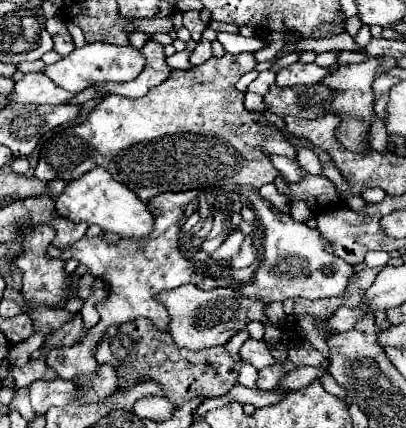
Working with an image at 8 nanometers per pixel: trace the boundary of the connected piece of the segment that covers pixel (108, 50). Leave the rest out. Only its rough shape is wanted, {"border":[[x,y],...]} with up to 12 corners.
{"border":[[86,44],[44,74],[68,92],[128,82],[144,70],[132,46]]}

